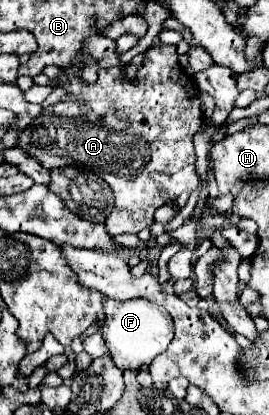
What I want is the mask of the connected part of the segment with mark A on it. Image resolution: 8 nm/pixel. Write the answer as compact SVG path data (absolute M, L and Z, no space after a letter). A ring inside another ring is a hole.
M89 37L85 41L85 51L99 61L99 81L95 85L85 85L77 73L77 63L71 69L65 69L67 75L61 77L55 87L65 87L71 97L65 103L45 109L31 127L19 135L19 147L37 157L45 169L77 165L83 171L99 175L115 193L115 207L105 221L105 227L111 235L121 233L139 233L143 227L153 223L153 213L167 201L177 199L181 193L193 193L199 187L199 177L195 173L195 151L191 137L203 123L203 111L199 101L199 89L193 85L193 79L181 69L177 59L175 45L157 45L145 53L143 67L139 69L135 81L127 81L121 73L123 65L115 53L115 41L109 37ZM83 99L85 105L79 107L73 103Z

